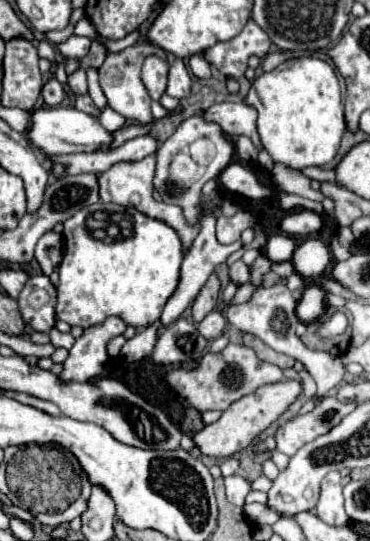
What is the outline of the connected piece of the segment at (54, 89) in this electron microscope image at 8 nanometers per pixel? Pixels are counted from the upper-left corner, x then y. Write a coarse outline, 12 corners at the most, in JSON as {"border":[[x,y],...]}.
{"border":[[56,77],[42,87],[44,103],[50,107],[64,99],[64,87]]}

